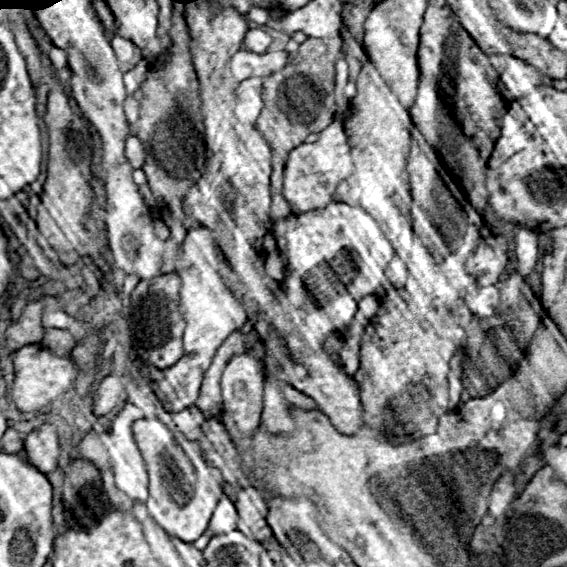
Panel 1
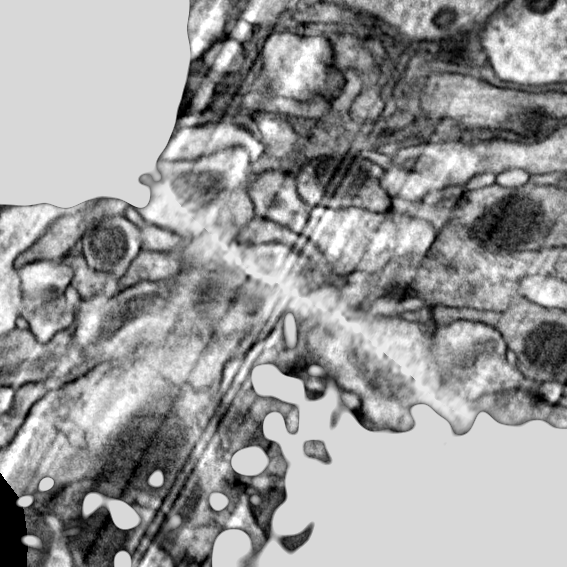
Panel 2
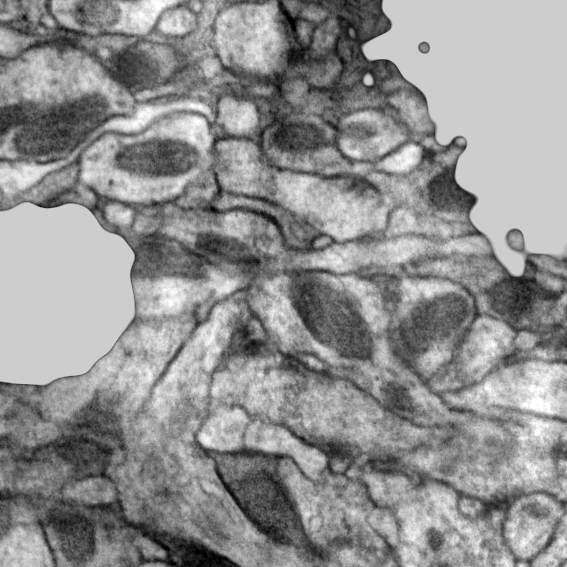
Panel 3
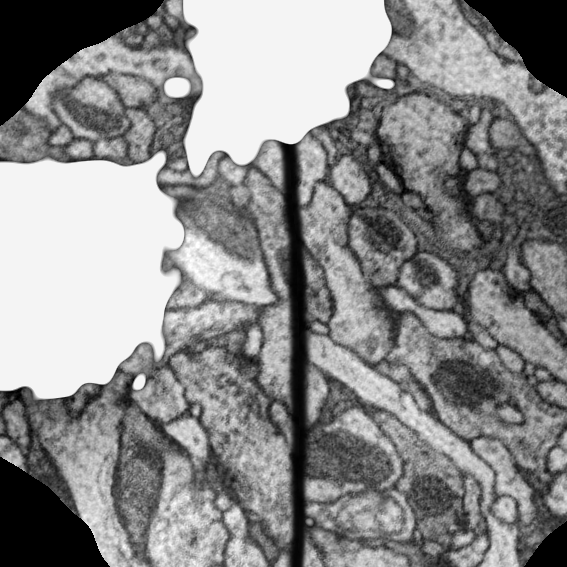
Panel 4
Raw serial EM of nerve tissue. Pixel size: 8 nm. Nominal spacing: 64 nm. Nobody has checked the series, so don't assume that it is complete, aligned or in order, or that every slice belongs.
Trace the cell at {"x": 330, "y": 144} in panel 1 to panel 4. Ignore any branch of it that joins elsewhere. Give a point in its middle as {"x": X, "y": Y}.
{"x": 354, "y": 454}

